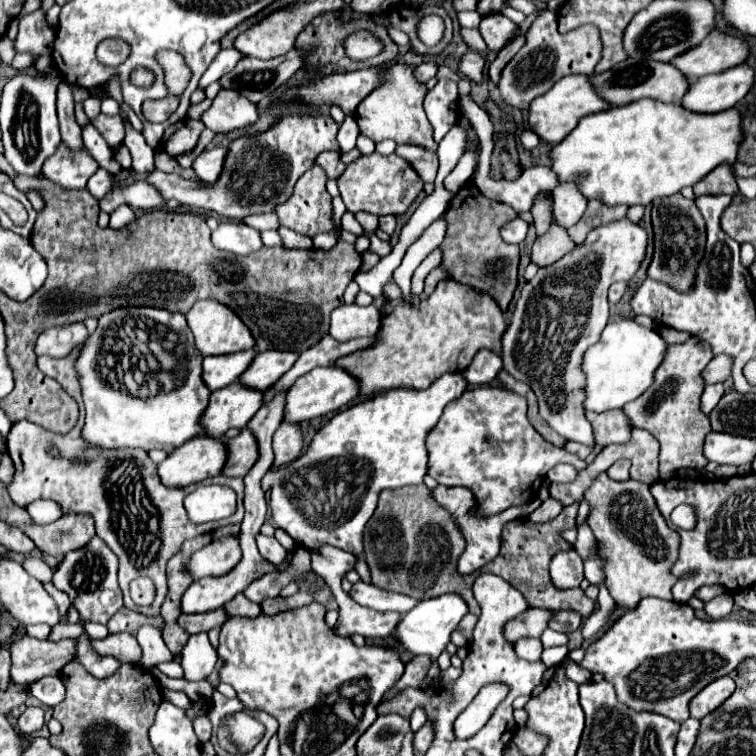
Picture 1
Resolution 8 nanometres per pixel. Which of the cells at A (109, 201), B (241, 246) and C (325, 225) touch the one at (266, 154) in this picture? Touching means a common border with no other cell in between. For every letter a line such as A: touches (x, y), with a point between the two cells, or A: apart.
A: touches (156, 189)
B: touches (231, 220)
C: touches (293, 188)

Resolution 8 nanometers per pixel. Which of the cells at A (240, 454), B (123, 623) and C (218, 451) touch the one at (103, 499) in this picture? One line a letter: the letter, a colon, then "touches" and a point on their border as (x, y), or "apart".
A: touches (231, 477)
B: touches (142, 612)
C: touches (180, 487)

